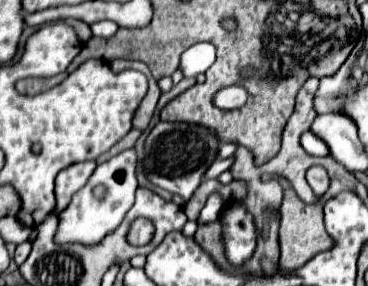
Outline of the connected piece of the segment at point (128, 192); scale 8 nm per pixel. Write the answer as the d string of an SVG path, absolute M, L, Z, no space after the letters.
M127 149L109 161L97 165L95 173L87 181L83 189L79 189L71 203L59 213L59 225L55 233L55 243L81 243L81 245L97 245L109 233L113 233L125 213L131 209L137 189L137 153L135 149Z

